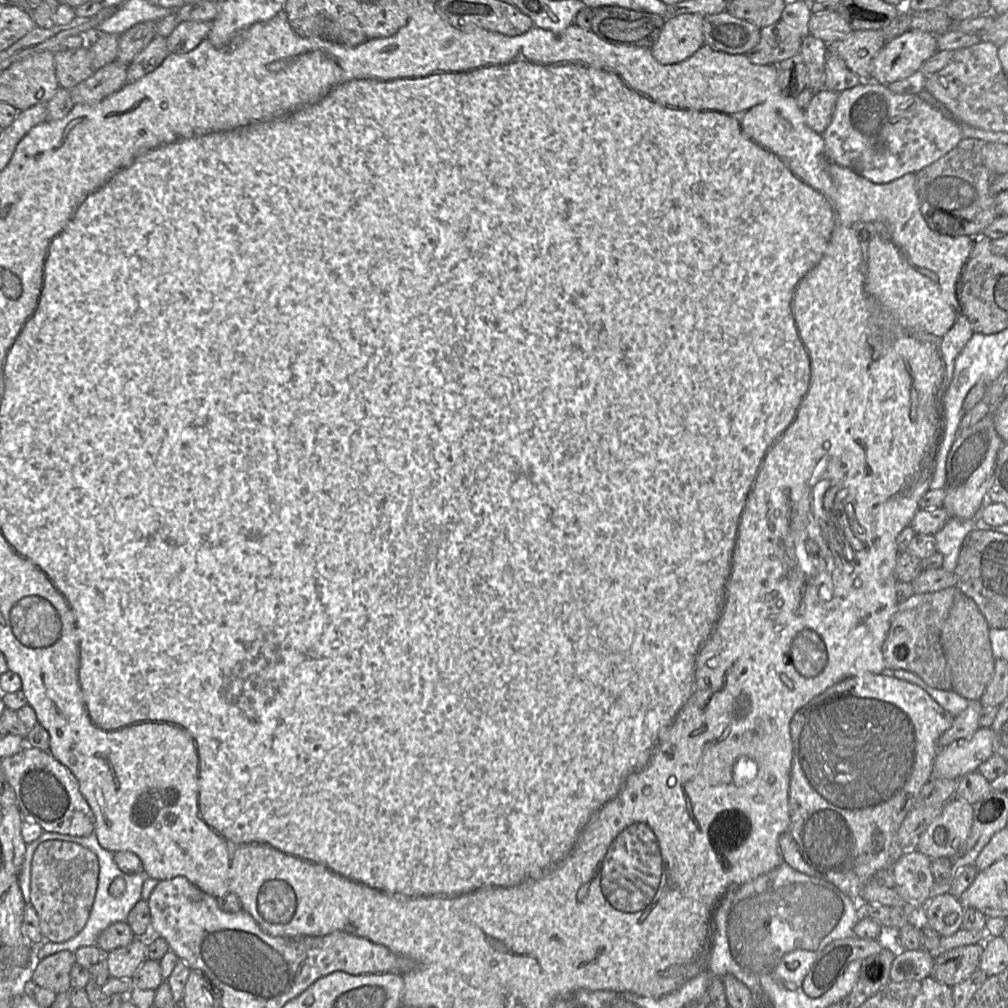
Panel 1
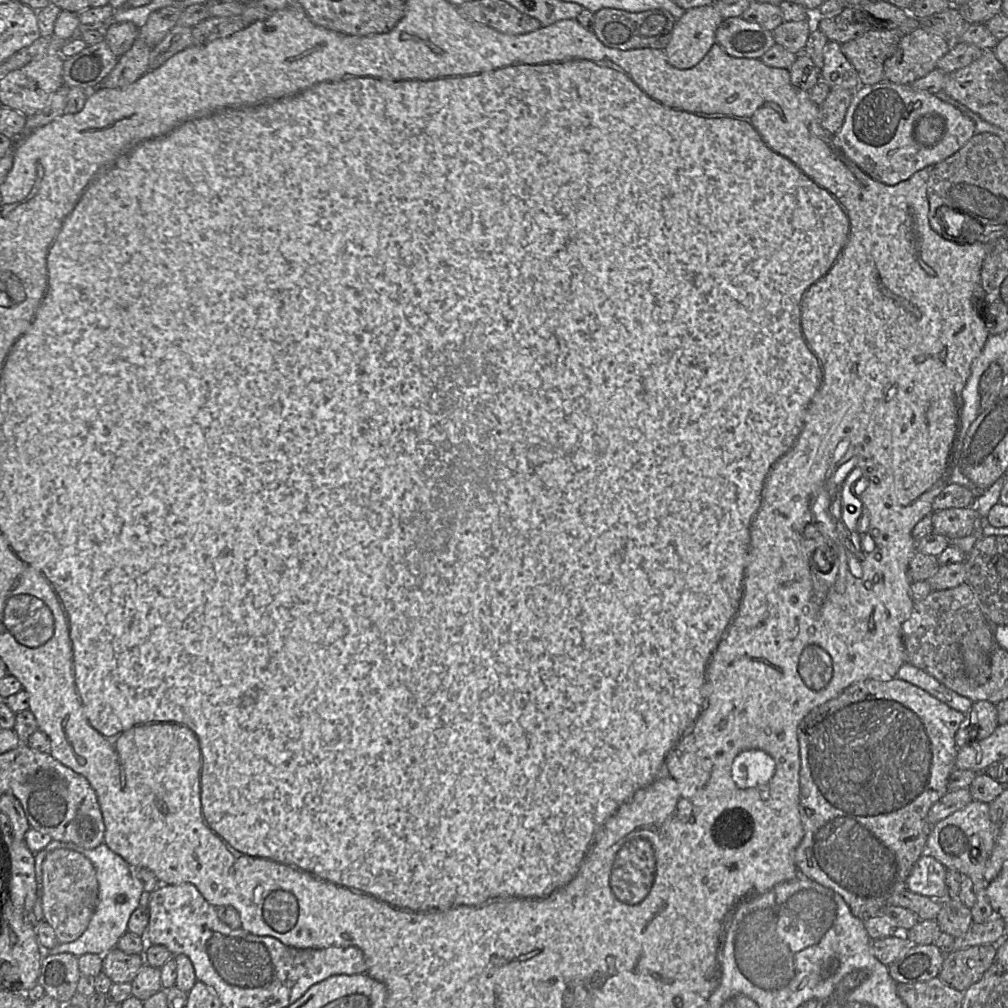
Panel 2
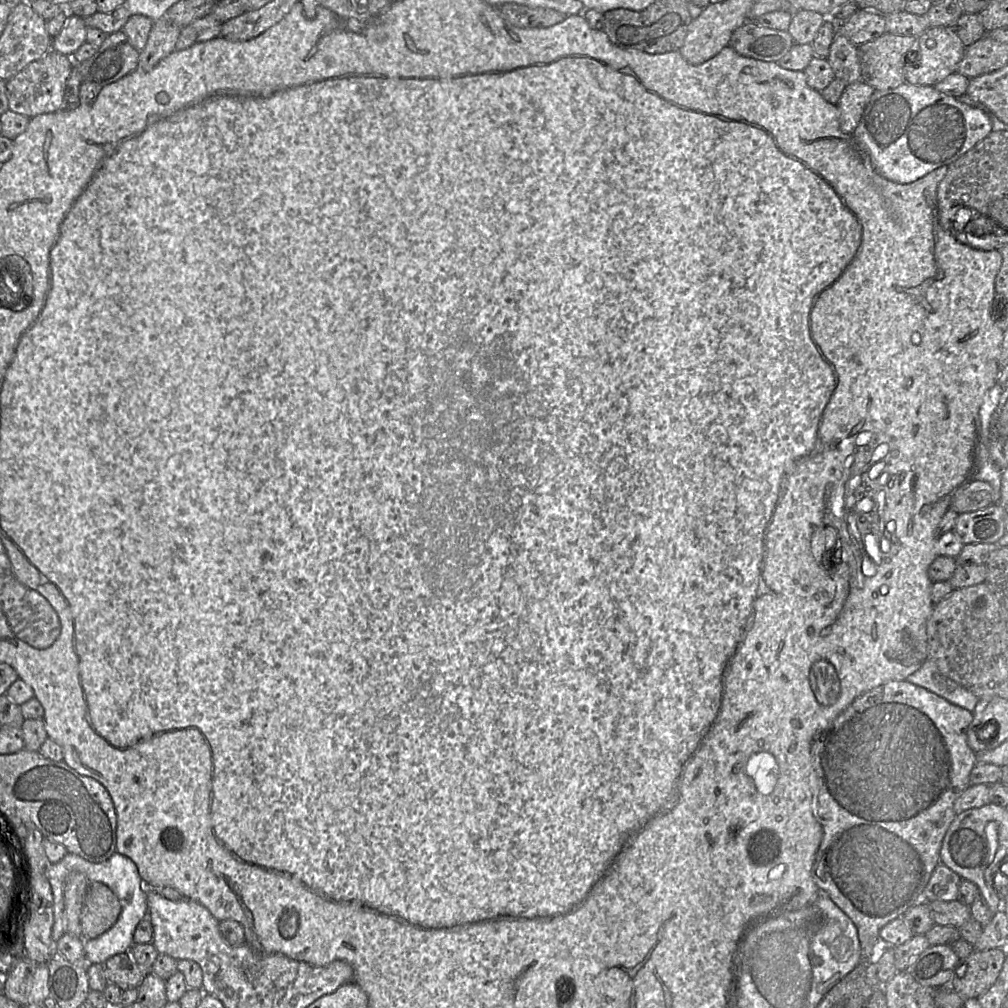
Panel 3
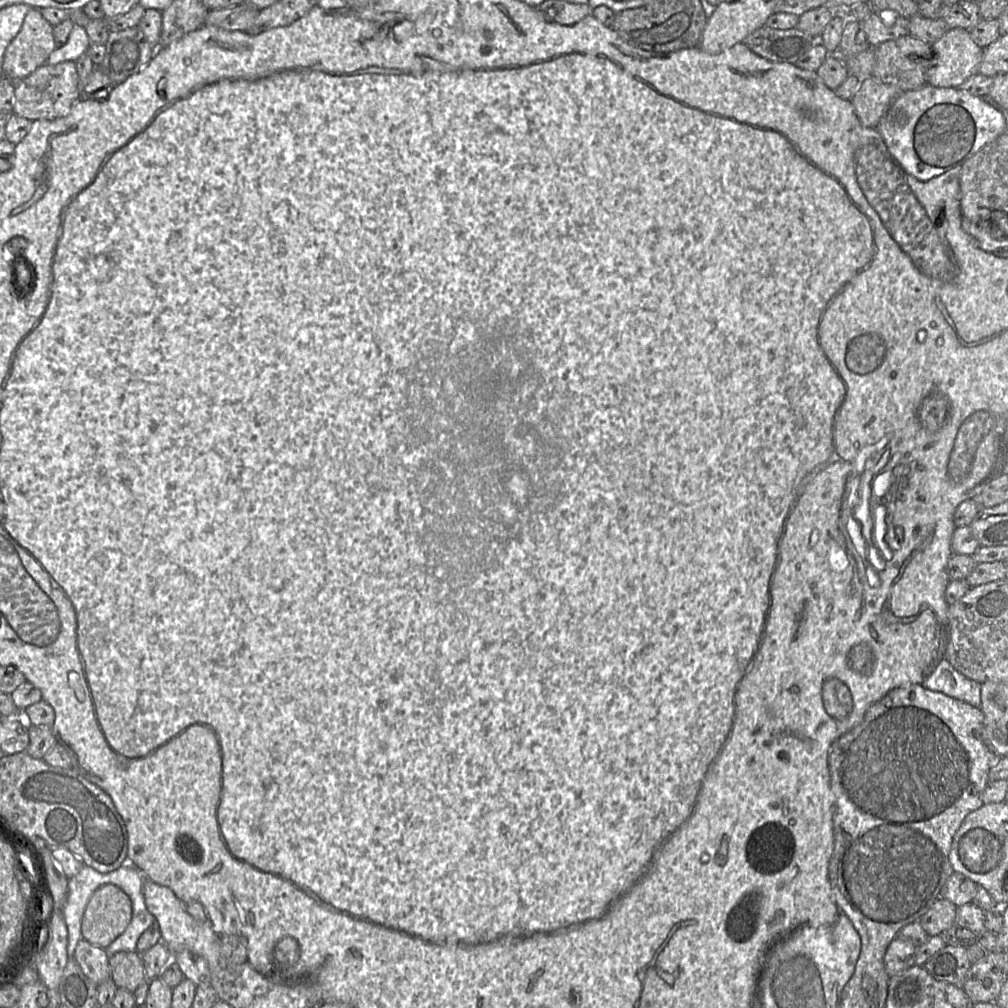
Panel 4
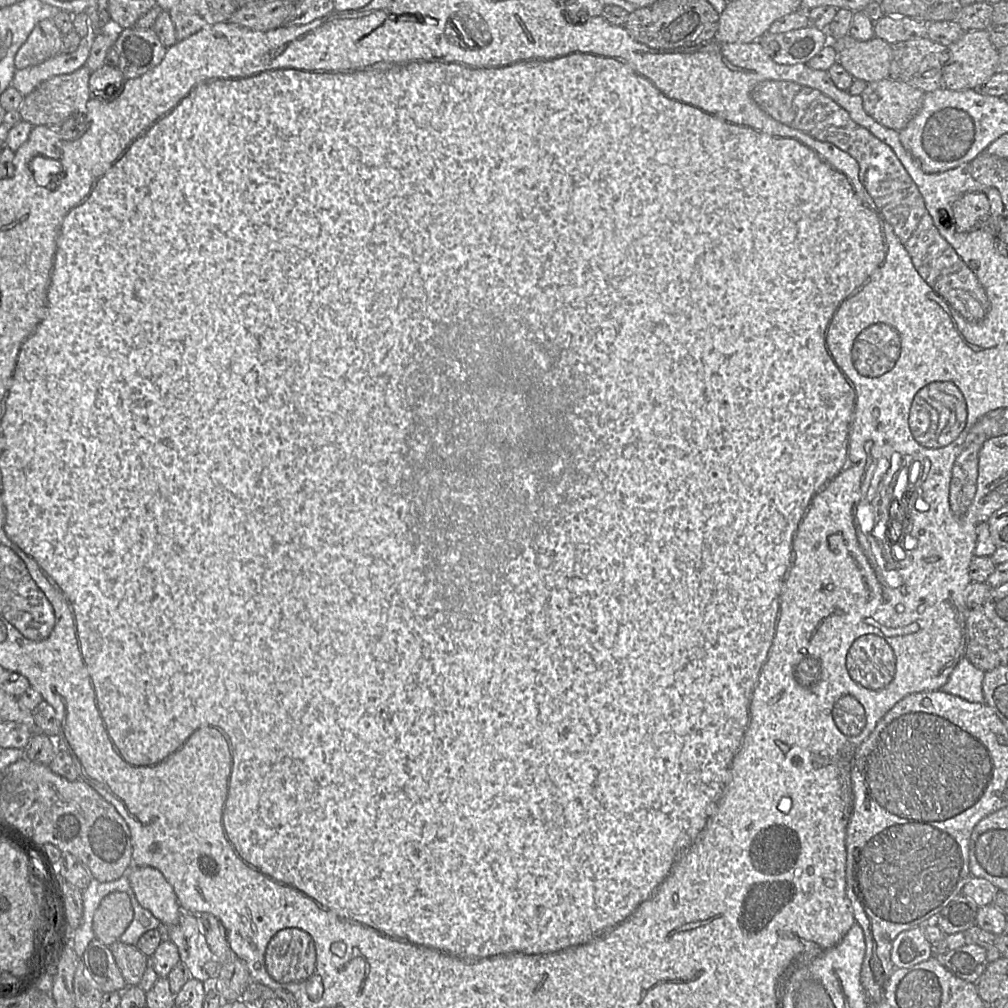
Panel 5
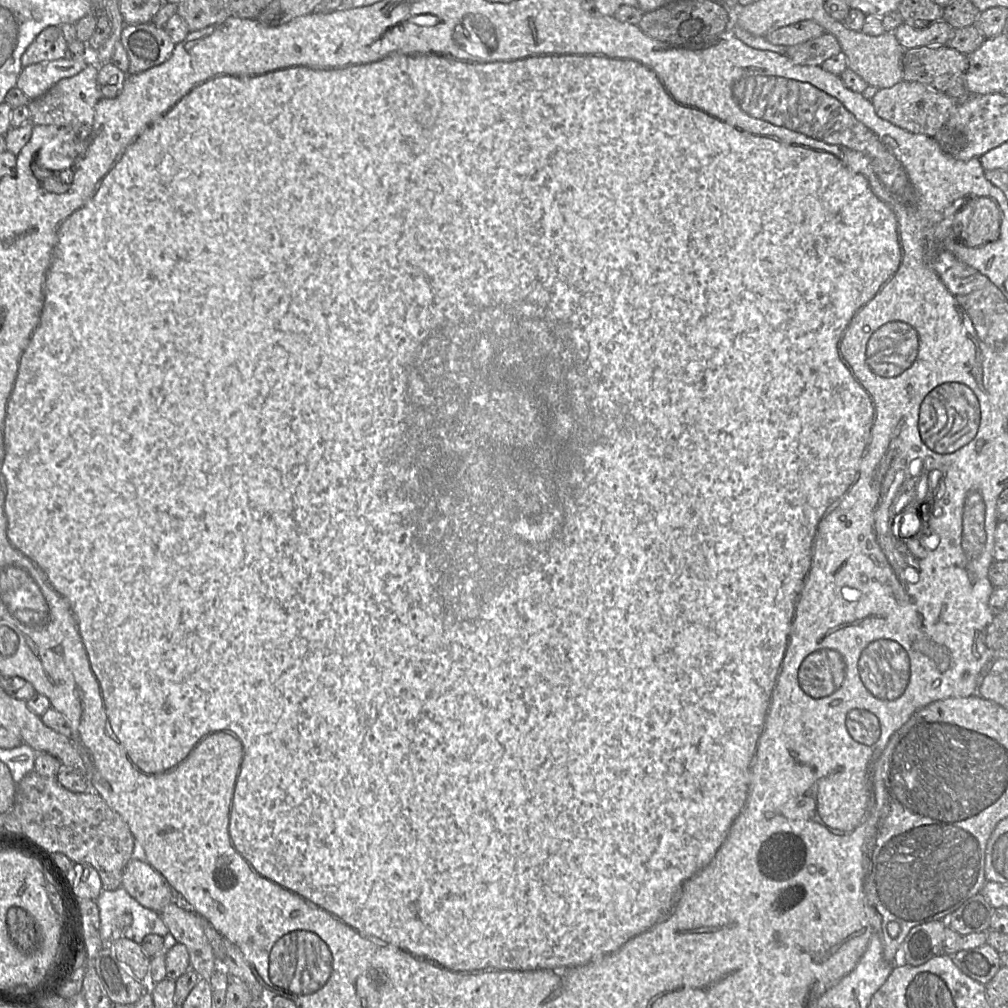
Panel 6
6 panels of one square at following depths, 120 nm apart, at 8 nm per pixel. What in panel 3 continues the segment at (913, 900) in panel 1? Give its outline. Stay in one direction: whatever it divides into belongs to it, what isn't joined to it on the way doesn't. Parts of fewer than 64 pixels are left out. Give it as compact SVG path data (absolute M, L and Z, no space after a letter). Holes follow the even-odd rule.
M940 862L933 870L924 890L924 900L951 901L958 899L961 877Z

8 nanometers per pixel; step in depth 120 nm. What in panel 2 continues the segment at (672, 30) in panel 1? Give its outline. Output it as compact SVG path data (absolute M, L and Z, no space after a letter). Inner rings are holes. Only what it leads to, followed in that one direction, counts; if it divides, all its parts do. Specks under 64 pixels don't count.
M705 5L685 10L676 20L671 39L664 49L667 61L678 69L689 69L697 65L716 43L716 31L723 17L715 5Z

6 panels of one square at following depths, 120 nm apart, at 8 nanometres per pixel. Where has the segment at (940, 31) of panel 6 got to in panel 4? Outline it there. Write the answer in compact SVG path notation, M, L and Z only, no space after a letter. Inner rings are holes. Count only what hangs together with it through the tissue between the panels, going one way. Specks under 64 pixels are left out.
M892 10L872 12L861 25L871 48L909 35L909 20Z

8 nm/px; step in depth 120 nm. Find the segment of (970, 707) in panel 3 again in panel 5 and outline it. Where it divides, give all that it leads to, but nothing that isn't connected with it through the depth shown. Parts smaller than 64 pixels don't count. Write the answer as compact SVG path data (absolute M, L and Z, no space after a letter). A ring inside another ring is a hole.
M964 656L939 691L959 696L969 702L984 703L982 690L984 675L983 670L977 668Z

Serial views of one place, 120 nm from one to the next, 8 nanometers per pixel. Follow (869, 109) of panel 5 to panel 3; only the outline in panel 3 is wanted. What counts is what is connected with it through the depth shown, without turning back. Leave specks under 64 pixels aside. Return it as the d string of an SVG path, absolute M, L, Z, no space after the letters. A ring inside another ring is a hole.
M863 80L849 84L845 88L836 104L839 112L839 126L842 132L853 133L874 91L875 89Z

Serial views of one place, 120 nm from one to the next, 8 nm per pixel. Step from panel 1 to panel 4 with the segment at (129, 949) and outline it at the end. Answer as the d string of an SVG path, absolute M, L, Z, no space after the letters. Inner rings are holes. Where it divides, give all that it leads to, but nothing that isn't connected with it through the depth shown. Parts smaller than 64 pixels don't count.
M117 952L109 958L110 978L118 988L134 992L148 980L141 955L135 952Z

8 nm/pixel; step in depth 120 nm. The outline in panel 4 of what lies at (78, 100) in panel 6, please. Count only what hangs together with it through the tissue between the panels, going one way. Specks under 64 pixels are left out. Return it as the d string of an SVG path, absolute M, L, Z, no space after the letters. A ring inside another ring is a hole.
M64 61L55 65L45 63L25 78L13 81L15 82L13 113L32 122L65 117L71 111L73 104L81 98L78 81L79 77L74 61Z

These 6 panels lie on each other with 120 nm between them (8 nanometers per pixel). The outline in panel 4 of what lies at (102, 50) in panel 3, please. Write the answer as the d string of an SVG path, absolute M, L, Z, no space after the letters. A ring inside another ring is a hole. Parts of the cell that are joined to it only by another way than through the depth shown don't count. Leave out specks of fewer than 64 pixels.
M138 27L119 32L110 32L105 47L104 59L96 68L107 75L114 85L124 82L129 76L143 69L157 51L157 47L154 47L147 41L143 32Z

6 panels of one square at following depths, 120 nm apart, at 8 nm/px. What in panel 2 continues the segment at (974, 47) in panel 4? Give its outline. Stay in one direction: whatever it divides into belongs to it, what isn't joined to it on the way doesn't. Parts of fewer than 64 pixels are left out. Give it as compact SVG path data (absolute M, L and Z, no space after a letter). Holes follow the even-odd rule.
M918 27L901 38L896 51L884 62L885 81L910 85L935 70L938 60L951 49L952 45L941 35Z

